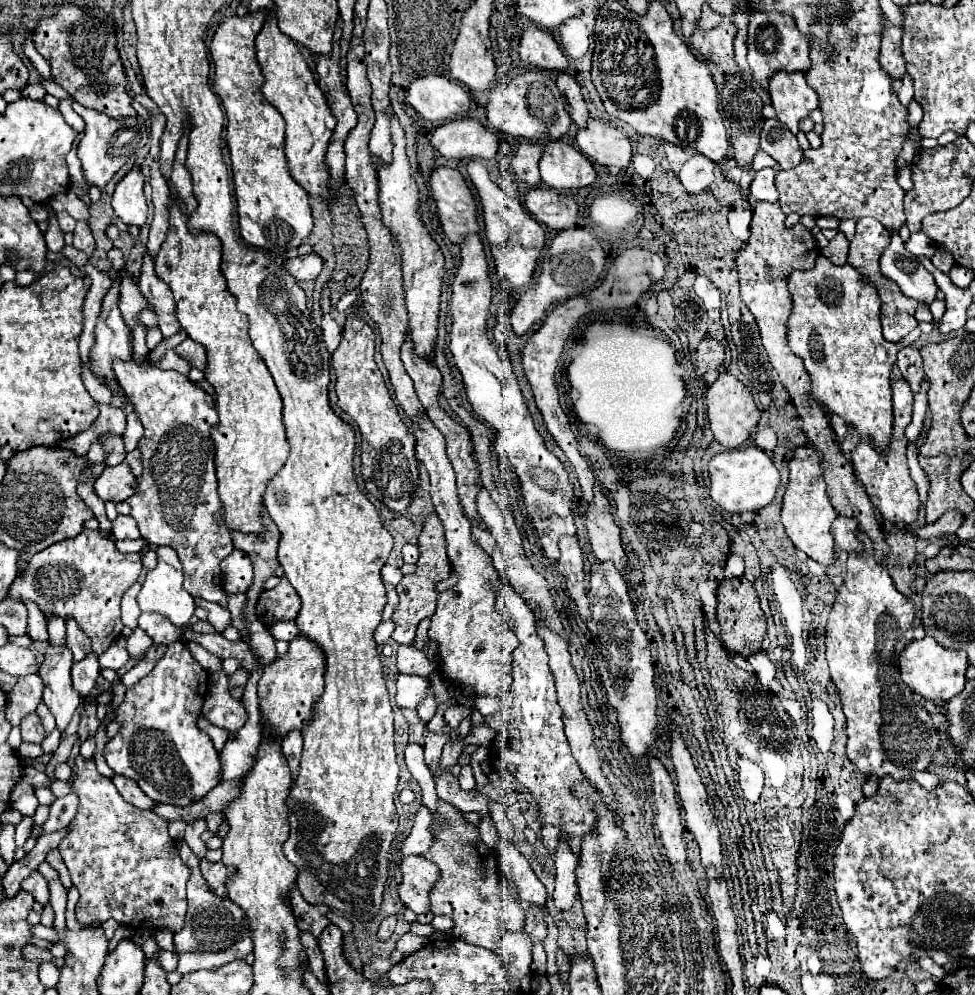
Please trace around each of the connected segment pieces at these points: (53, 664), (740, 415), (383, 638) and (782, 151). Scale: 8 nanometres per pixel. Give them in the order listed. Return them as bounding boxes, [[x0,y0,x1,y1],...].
[[38,646,80,732],[706,372,760,448],[374,620,394,646],[760,118,802,170]]

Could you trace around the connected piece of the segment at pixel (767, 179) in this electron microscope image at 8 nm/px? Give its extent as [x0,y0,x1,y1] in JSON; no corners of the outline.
[750,168,778,202]

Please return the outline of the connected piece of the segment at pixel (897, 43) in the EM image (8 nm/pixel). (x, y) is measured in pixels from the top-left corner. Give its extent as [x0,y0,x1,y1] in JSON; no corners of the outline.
[880,20,906,80]

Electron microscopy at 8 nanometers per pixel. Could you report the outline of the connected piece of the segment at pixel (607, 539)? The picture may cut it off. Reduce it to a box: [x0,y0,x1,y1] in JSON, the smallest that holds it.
[584,486,626,570]

